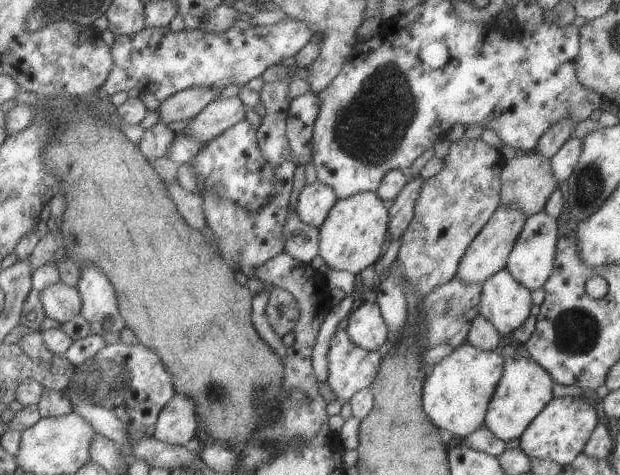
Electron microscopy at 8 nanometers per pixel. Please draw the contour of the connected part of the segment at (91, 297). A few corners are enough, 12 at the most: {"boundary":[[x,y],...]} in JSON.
{"boundary":[[82,267],[81,314],[92,334],[122,332],[116,289],[98,267]]}

